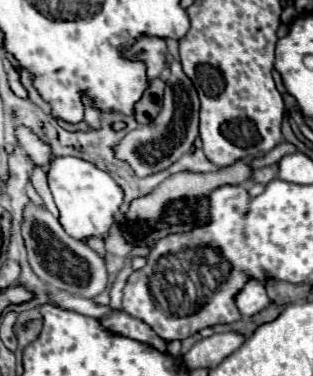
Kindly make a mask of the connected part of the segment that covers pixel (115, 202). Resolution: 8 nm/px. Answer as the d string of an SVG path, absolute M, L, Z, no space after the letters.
M59 156L51 160L47 178L53 200L59 208L59 222L65 232L81 242L87 242L93 236L107 238L115 222L115 214L123 204L123 188L111 178L111 174L99 170L93 162L87 162L83 158Z

